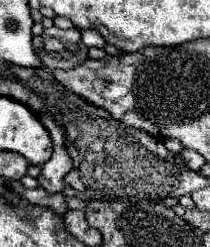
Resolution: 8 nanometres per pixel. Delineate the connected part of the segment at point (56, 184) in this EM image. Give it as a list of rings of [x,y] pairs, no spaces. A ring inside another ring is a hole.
[[[43,121],[43,125],[51,133],[55,151],[53,151],[53,157],[43,165],[43,171],[37,177],[37,181],[49,193],[57,193],[65,185],[63,177],[65,177],[65,173],[71,171],[71,161],[69,161],[69,155],[67,155],[65,147],[63,147],[63,133],[59,133],[59,129],[55,129],[55,125],[51,125],[51,121]]]

